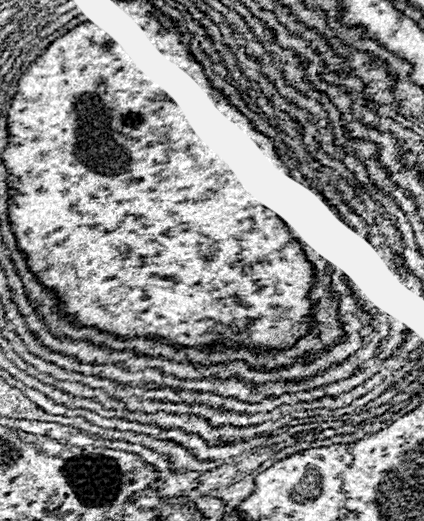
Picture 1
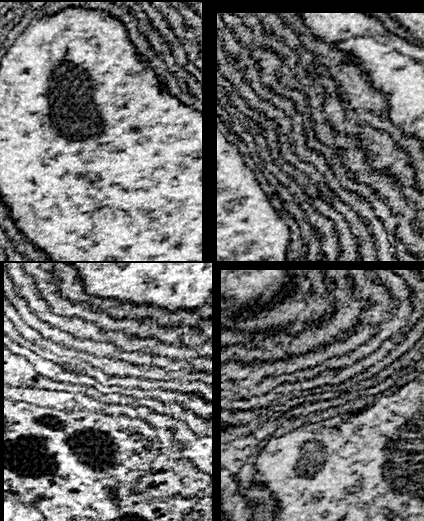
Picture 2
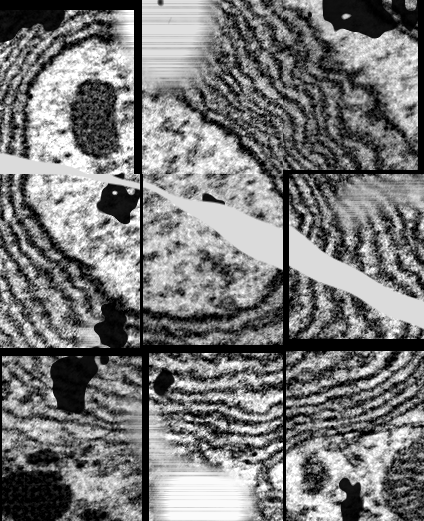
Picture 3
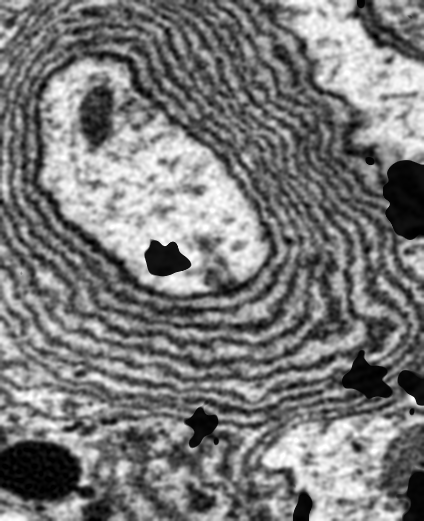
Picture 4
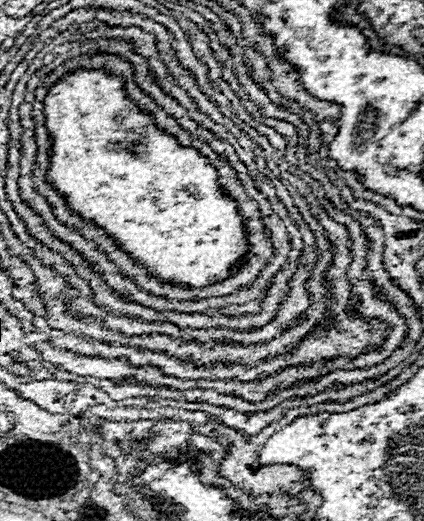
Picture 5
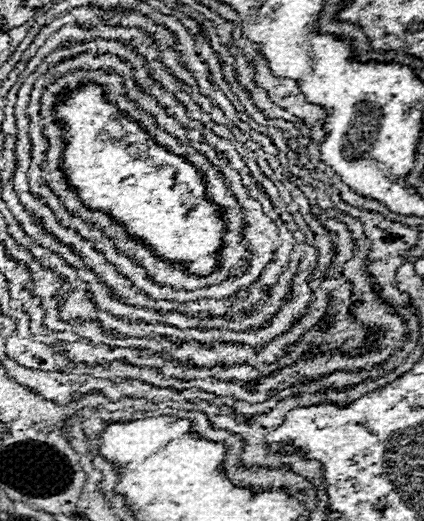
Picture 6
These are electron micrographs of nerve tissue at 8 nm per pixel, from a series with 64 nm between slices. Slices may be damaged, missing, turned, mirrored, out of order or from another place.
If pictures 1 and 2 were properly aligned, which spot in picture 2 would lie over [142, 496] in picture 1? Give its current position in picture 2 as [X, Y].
[145, 468]

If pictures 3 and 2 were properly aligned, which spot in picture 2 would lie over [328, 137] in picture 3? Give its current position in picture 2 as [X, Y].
[315, 143]

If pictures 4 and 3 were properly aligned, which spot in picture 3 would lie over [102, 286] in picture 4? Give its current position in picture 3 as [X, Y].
[97, 294]

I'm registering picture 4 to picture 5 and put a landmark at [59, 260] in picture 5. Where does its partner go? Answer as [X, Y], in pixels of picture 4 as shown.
[59, 260]

